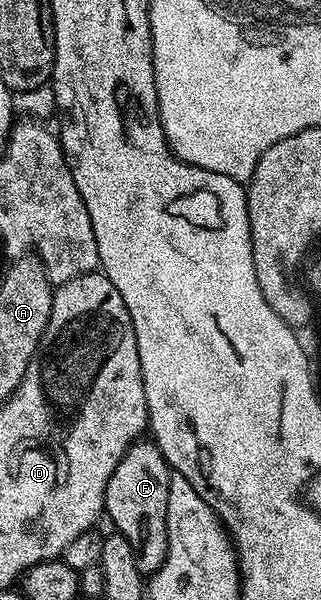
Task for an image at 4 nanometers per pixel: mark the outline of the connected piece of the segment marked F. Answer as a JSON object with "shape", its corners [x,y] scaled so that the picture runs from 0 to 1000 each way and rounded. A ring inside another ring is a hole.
{"shape":[[[445,730],[393,752],[386,763],[374,763],[330,812],[327,858],[333,862],[343,858],[343,867],[355,872],[352,885],[405,900],[411,917],[424,923],[424,943],[449,957],[477,957],[486,950],[498,950],[523,923],[523,810],[533,792],[533,777],[489,740],[477,732]]]}

